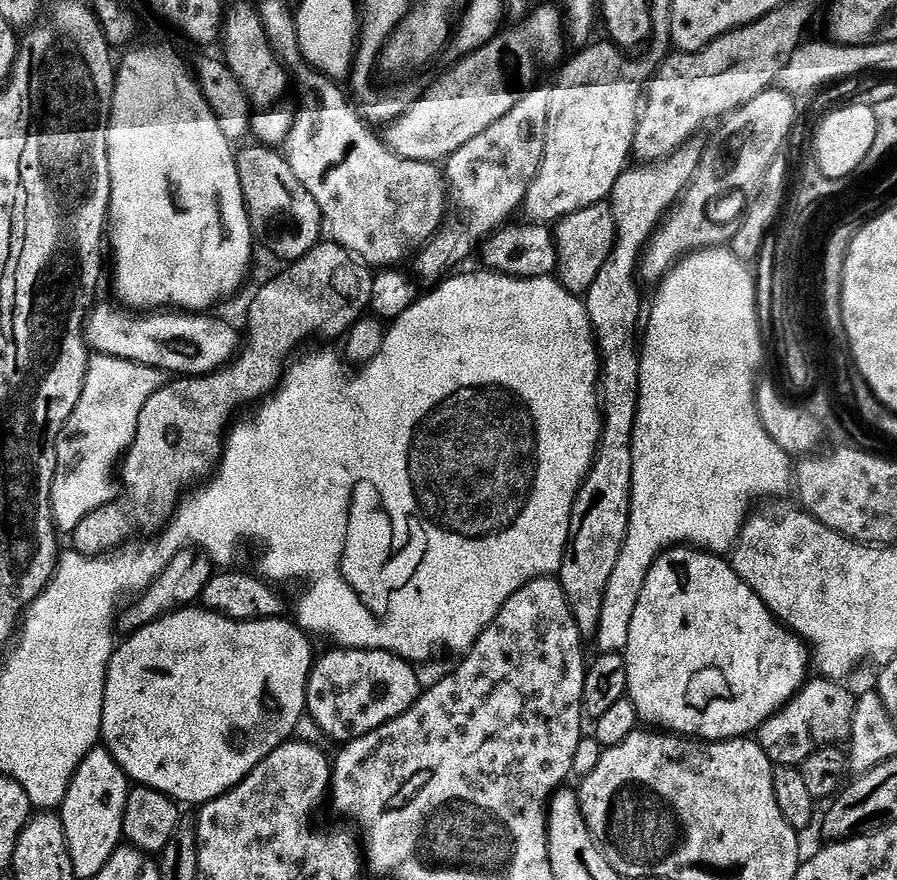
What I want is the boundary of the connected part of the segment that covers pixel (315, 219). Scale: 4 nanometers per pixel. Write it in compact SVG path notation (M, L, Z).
M268 146L255 147L256 148L248 148L241 156L239 153L239 155L235 157L236 165L238 166L238 178L242 182L242 194L246 202L248 217L252 225L256 226L261 223L259 212L256 211L256 208L260 208L262 211L266 208L292 208L292 212L284 212L282 219L278 222L274 222L267 229L269 231L268 244L282 259L288 260L284 262L298 262L306 253L311 252L317 244L321 243L322 217L318 210L318 202L314 202L314 198L308 193L304 183L297 178L295 167L293 167L289 161L287 164L287 162L276 153L279 151L273 150Z

